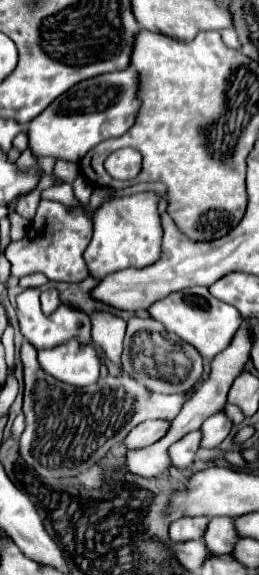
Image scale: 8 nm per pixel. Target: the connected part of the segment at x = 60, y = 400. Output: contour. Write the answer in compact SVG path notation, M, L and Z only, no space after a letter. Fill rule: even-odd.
M28 341L22 343L22 363L26 375L22 405L26 427L20 437L20 455L42 479L68 479L86 473L86 469L92 469L132 427L148 419L170 421L188 399L188 395L150 393L128 375L106 375L84 389L66 385L40 367L38 351L28 345Z

